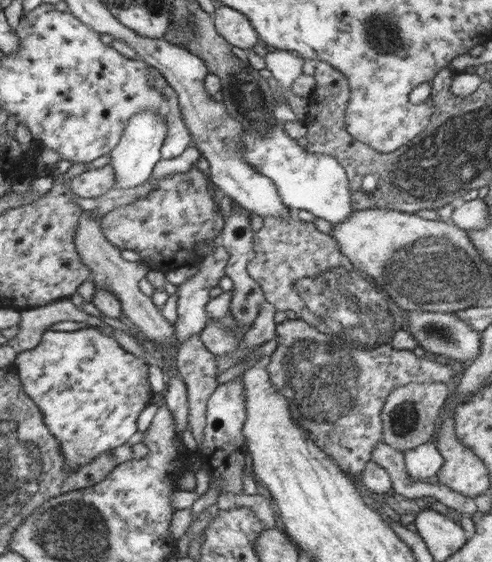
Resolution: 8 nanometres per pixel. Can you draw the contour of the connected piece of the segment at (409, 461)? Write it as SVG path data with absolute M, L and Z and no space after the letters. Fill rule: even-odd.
M431 441L404 450L402 455L405 471L411 481L425 481L439 472L439 467L443 464L440 452Z

